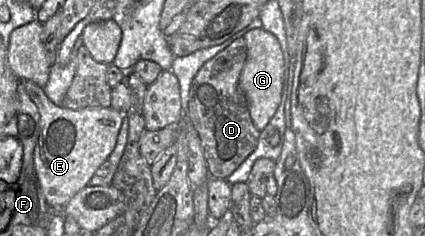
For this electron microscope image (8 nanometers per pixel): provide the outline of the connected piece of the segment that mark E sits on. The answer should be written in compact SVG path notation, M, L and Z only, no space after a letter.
M20 79L40 114L40 135L34 149L34 166L45 200L54 211L62 211L67 202L87 186L98 167L108 159L113 151L122 120L127 112L112 107L87 107L78 110L55 105L45 94L43 88L32 80Z

